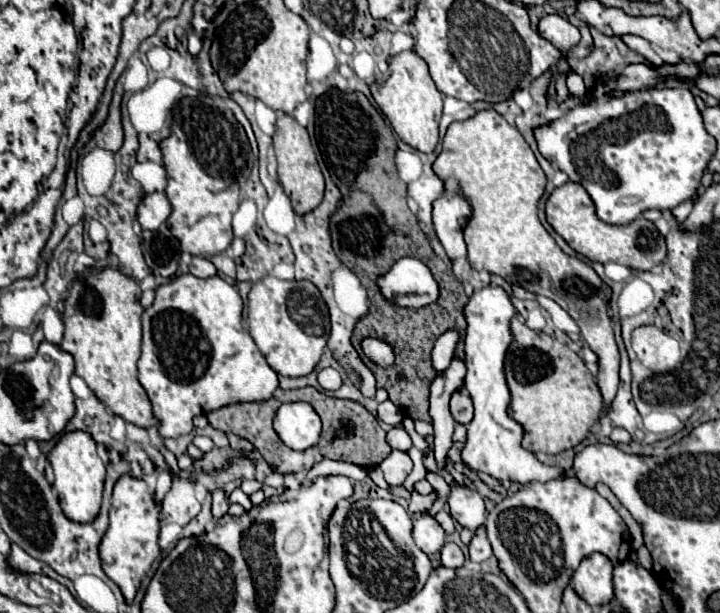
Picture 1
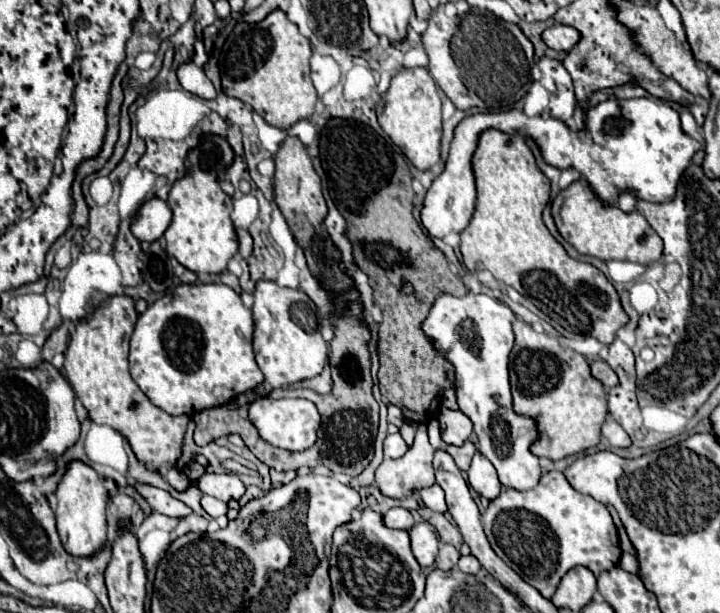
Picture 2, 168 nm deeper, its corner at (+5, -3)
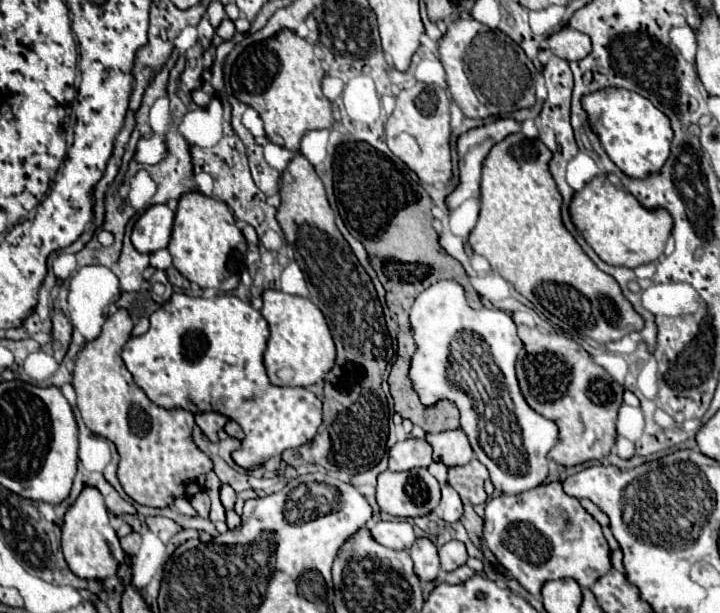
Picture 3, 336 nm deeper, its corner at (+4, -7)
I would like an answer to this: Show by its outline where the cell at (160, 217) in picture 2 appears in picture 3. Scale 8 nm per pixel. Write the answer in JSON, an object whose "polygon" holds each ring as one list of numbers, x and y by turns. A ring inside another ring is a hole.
{"polygon":[[152,205,134,225,132,243,138,253,154,253,170,241,174,211,168,205]]}

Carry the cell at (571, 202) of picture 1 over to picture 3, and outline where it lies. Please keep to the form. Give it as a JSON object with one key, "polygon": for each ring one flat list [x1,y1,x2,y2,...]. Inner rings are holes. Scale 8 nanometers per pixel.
{"polygon":[[606,175,594,177,582,191,574,195,570,213,574,225,602,261,630,269,660,259,670,237,668,233,672,231,672,217,666,209,644,207,632,193,612,185]]}

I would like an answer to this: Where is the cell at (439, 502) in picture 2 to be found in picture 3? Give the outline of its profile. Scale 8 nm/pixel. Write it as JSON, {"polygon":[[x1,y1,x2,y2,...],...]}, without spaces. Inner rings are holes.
{"polygon":[[444,485,442,487,440,511,442,511,442,519,448,521,448,523,454,523,454,521,458,521,462,517,462,501,460,501,460,495,450,485]]}

